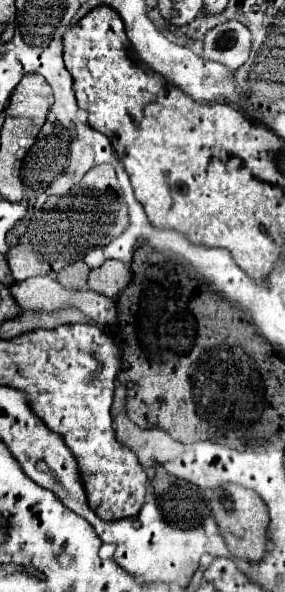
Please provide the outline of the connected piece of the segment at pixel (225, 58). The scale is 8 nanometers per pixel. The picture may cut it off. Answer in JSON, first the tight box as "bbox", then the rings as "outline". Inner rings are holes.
{"bbox":[204,21,252,69],"outline":[[[226,21],[216,25],[204,35],[204,53],[208,61],[222,63],[230,69],[238,69],[246,63],[250,53],[252,35],[240,21]]]}

